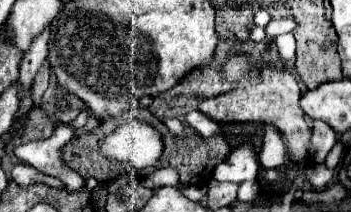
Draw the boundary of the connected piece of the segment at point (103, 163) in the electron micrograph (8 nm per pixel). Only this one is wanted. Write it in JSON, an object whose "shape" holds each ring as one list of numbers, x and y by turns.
{"shape":[[111,120,111,124,103,122,95,130,71,138,67,142,67,146,63,148,65,162,77,174,81,174,83,178,93,176,99,182,117,178,117,172,111,172,111,162,107,158,101,158,101,154,97,152,101,148,101,142,105,142,105,138,107,138,107,134,111,130,115,130,115,122,113,120]]}

